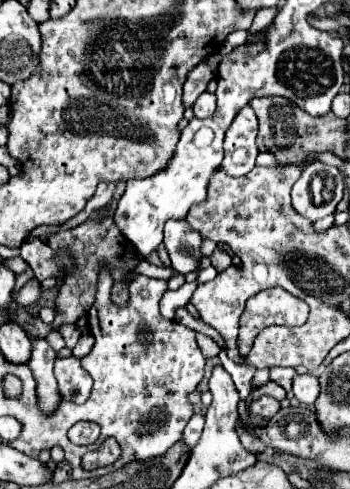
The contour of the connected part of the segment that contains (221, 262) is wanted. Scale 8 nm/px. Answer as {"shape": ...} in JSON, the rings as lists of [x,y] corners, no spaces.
{"shape":[[[216,248],[214,254],[210,256],[210,264],[212,264],[218,272],[222,272],[222,270],[226,270],[226,268],[232,264],[232,258],[230,258],[226,252],[222,252],[220,248]]]}

